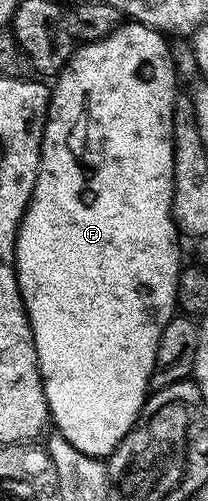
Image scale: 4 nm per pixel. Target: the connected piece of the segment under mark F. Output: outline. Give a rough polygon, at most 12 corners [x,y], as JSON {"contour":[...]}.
{"contour":[[176,70],[55,77],[16,281],[55,431],[107,458],[177,315]]}

